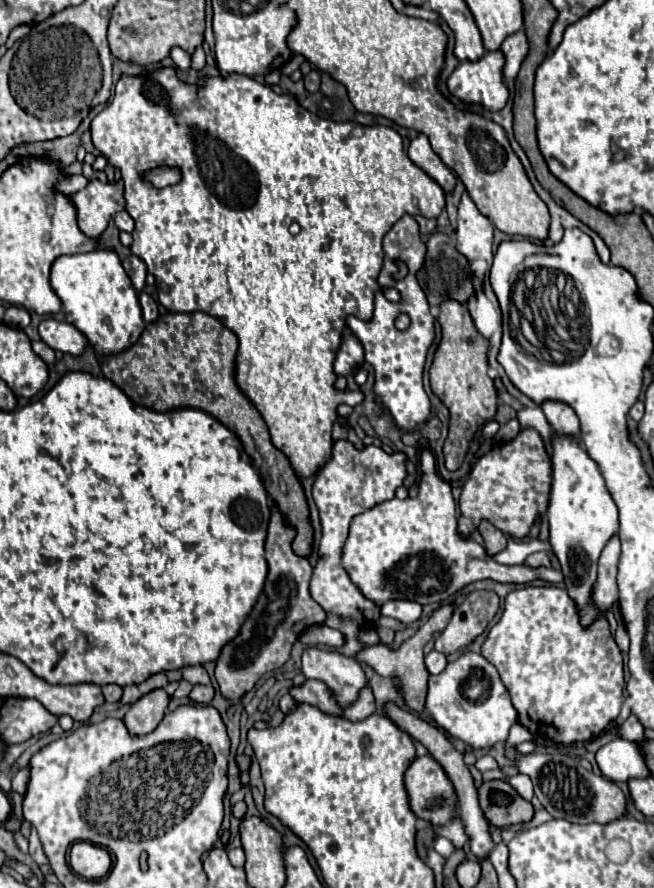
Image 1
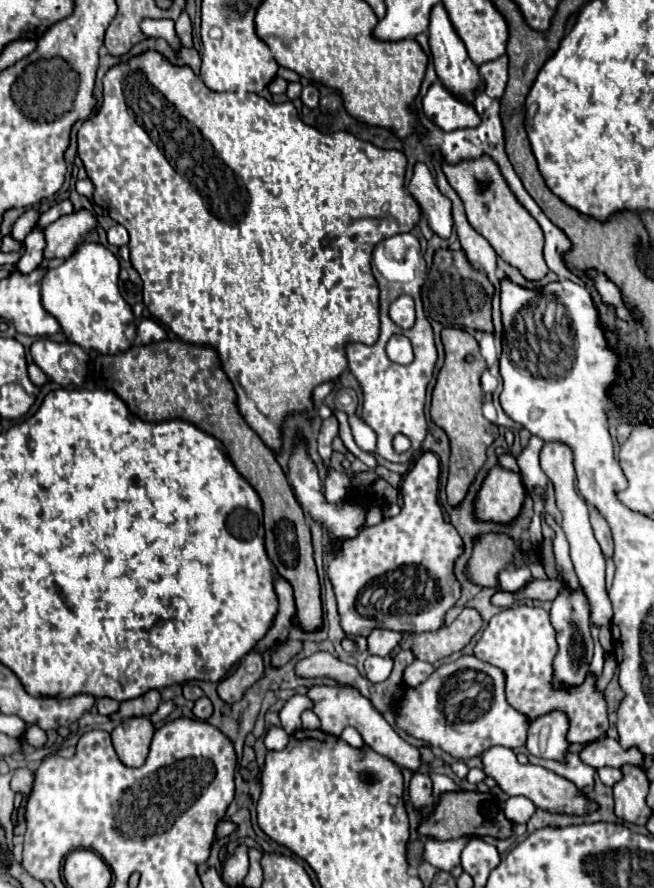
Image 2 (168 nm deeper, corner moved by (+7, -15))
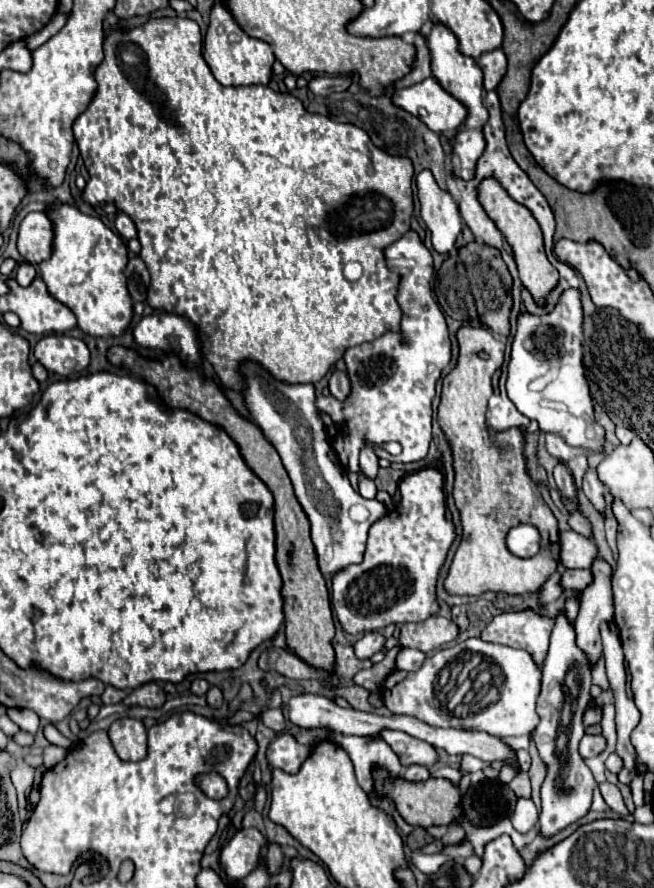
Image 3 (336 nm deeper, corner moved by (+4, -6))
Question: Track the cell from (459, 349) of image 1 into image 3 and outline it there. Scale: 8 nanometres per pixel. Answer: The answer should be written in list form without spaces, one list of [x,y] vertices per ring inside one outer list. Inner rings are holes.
[[[461,326],[457,342],[457,366],[443,378],[437,414],[453,450],[453,498],[463,524],[463,540],[451,562],[445,588],[449,594],[483,594],[487,590],[507,594],[537,592],[559,564],[559,528],[537,490],[539,486],[525,474],[523,434],[511,428],[495,438],[489,436],[485,410],[493,394],[491,376],[503,364],[505,344],[495,340],[488,328],[473,326]],[[519,524],[531,524],[541,534],[541,548],[531,558],[519,558],[507,550],[507,532]]]

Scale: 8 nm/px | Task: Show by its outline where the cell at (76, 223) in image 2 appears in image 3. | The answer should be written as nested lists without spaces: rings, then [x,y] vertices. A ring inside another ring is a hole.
[[[31,212],[23,218],[17,238],[19,254],[29,262],[43,262],[53,252],[53,220],[47,212]]]

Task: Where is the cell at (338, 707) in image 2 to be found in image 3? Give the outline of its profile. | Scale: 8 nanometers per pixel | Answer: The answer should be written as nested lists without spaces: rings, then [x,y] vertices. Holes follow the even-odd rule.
[[[381,730],[379,736],[393,748],[393,752],[399,756],[403,768],[411,766],[411,764],[421,764],[431,768],[437,762],[437,752],[429,742],[417,740],[405,732],[399,730]]]

